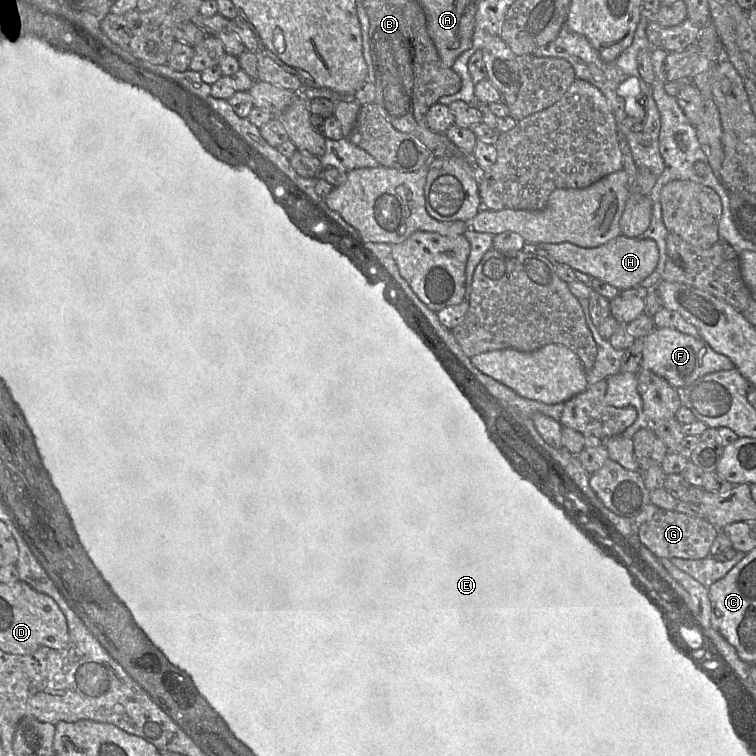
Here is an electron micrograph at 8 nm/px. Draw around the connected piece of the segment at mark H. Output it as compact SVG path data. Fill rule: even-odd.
M623 234L595 248L583 248L569 242L536 245L549 253L553 259L549 261L553 265L554 263L566 264L574 270L616 287L619 291L638 287L655 270L659 260L659 249L654 240L629 238Z

